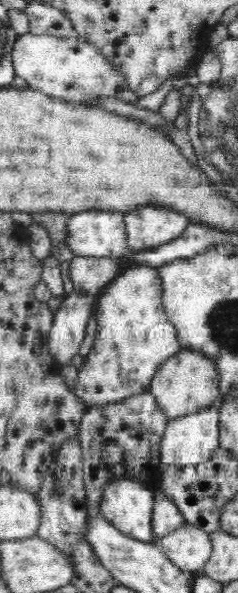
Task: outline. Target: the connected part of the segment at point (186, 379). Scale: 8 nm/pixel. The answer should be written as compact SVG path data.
M180 349L158 368L152 378L149 392L170 419L179 418L218 405L218 377L220 374L218 368L214 367L214 360L198 351Z

